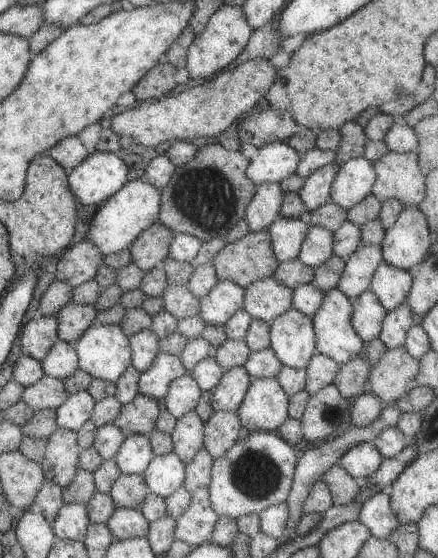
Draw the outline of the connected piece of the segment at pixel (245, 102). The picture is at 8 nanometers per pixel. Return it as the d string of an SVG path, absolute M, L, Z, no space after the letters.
M254 58L222 70L220 74L206 79L202 84L182 90L178 94L162 96L146 106L130 106L116 114L110 122L110 129L119 138L130 138L135 144L146 147L170 144L194 138L216 137L245 112L248 112L274 82L276 69L266 59Z

